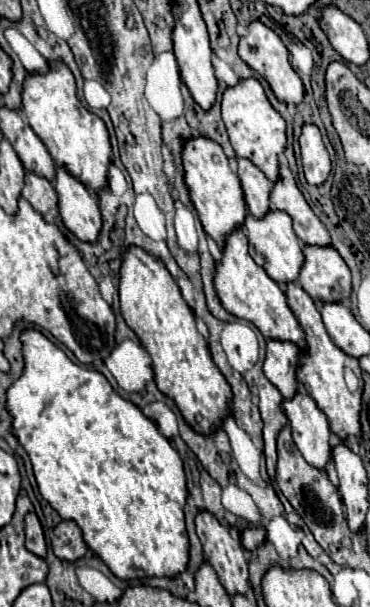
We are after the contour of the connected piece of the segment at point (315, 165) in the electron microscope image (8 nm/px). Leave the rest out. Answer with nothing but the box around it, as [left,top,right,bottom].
[298,124,330,184]

